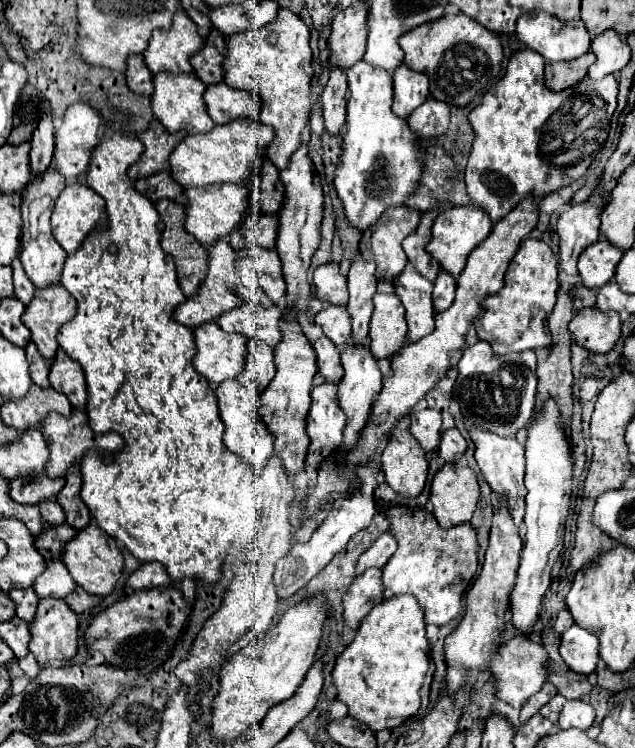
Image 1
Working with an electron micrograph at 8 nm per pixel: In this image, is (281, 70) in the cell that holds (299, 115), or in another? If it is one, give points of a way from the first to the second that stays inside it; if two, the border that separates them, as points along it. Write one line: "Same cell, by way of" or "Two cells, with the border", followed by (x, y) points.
Same cell, by way of (302, 89)

